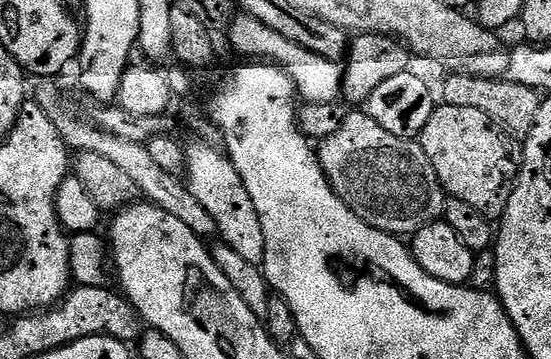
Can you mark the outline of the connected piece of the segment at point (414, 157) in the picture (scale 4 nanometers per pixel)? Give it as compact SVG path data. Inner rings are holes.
M350 111L343 126L339 126L339 130L335 130L335 134L326 140L320 141L316 153L323 174L329 179L329 185L337 197L373 228L392 232L398 238L409 238L424 224L440 221L445 215L447 193L435 174L435 166L431 166L427 154L423 154L421 143L407 138L395 138L395 134L383 130L383 126L379 126L379 122L375 122L368 111Z

